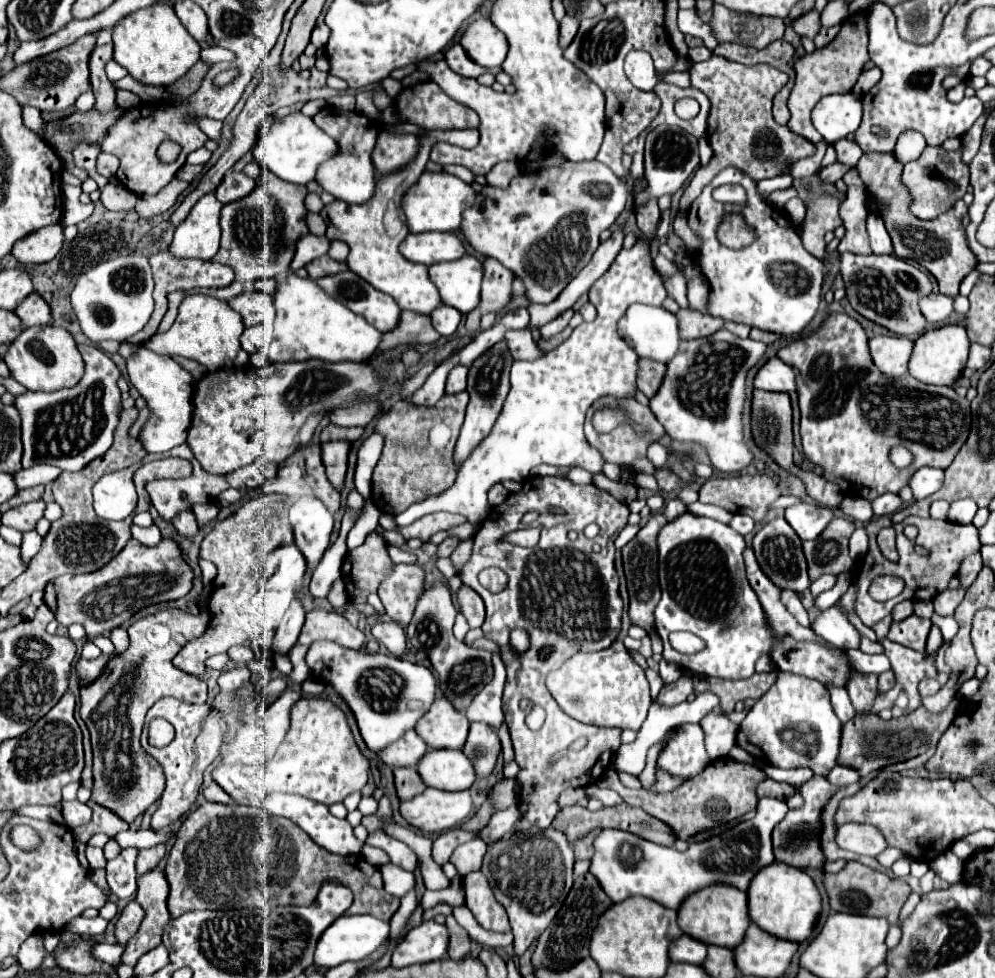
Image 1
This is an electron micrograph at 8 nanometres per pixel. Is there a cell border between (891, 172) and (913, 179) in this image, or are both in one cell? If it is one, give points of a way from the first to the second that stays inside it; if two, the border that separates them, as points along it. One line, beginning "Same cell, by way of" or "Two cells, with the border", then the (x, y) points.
Two cells, with the border (904, 165), (902, 181), (909, 188), (912, 196), (910, 209), (917, 218), (920, 218)

